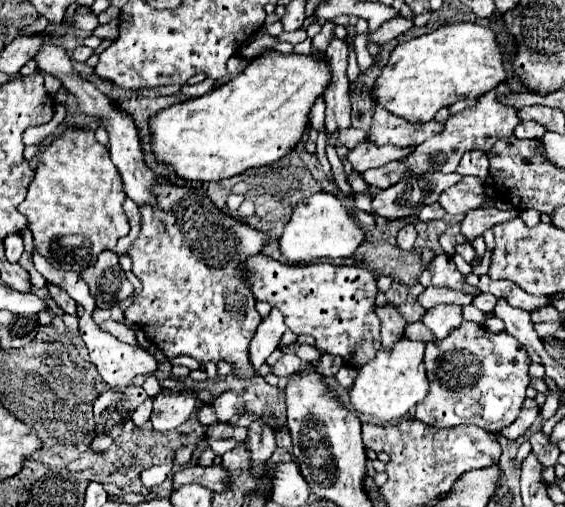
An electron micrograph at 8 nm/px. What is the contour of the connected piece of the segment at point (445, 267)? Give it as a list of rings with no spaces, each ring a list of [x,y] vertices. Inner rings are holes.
[[[439,254],[433,258],[433,262],[425,268],[425,272],[421,274],[419,282],[427,288],[427,286],[445,286],[445,288],[453,288],[453,290],[461,290],[467,294],[479,294],[477,288],[465,284],[463,274],[457,270],[455,262],[451,256]]]

